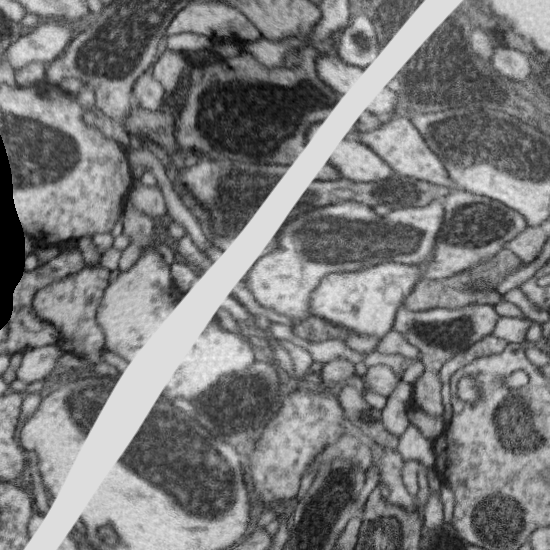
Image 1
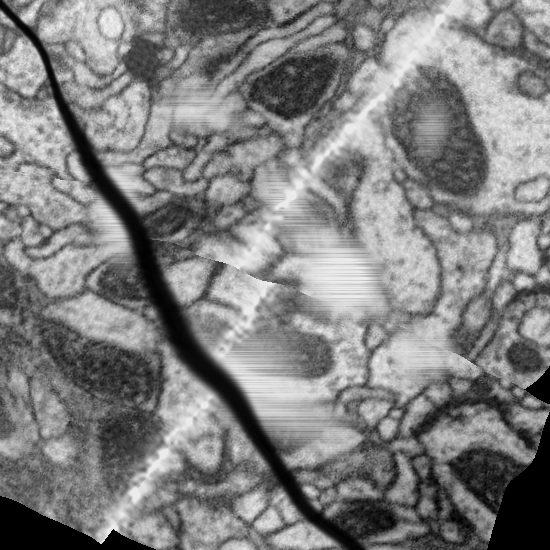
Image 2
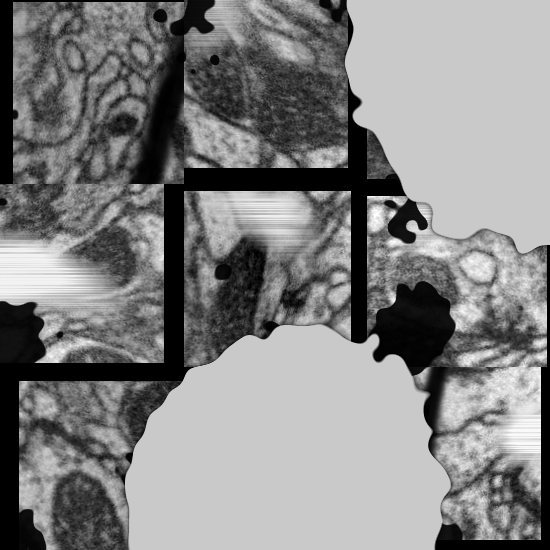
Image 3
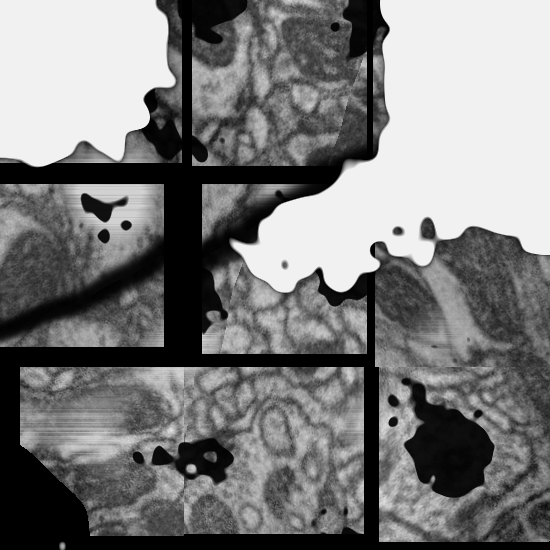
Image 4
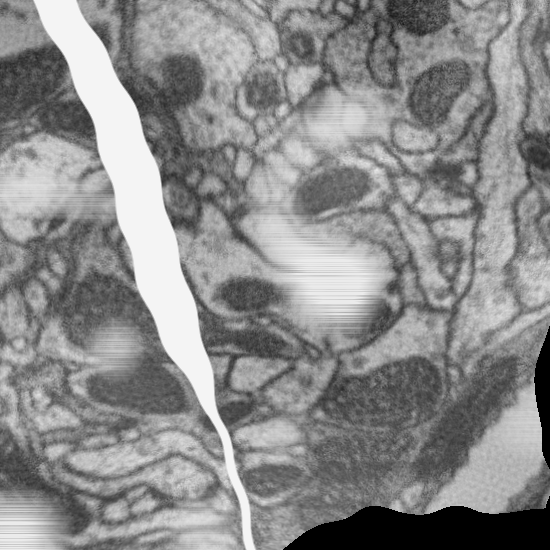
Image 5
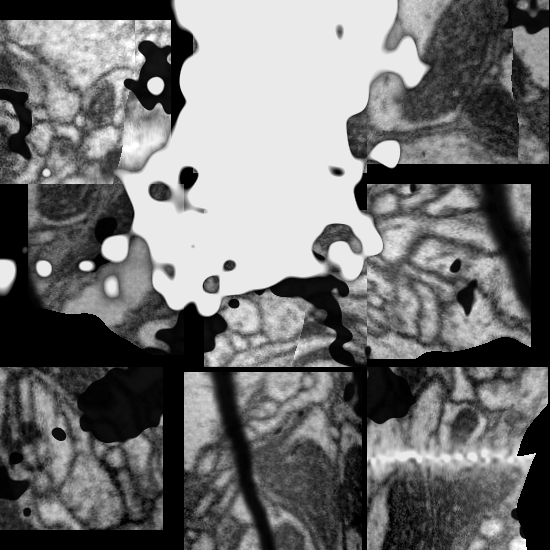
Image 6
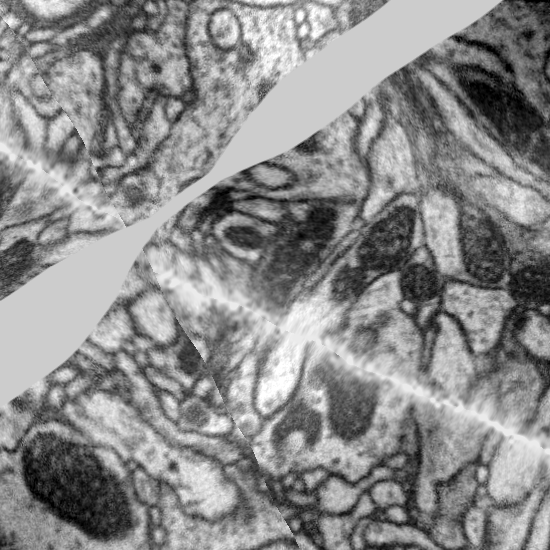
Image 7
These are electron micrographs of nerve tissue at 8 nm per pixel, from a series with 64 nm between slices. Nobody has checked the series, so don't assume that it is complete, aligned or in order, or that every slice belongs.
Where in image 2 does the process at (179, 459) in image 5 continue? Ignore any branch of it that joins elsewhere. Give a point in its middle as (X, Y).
(205, 525)

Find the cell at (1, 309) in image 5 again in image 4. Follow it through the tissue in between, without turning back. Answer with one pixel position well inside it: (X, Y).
(244, 154)

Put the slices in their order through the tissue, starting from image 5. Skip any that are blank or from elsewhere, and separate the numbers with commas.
5, 6, 1, 4, 3, 2, 7

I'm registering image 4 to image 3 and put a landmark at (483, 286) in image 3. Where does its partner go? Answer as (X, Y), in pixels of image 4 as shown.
(240, 501)

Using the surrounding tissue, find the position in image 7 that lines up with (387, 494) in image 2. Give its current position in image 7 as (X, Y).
(465, 545)

